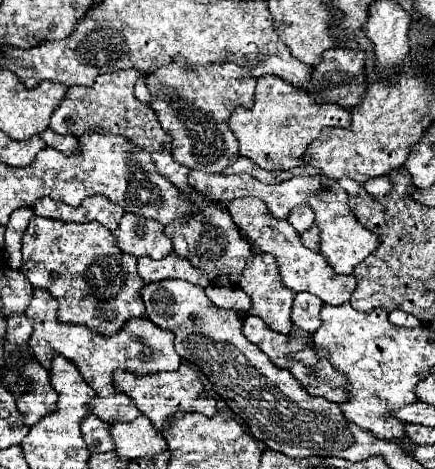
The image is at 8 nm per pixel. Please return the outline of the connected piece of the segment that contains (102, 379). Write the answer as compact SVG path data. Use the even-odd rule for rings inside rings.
M34 287L34 297L32 303L26 309L26 315L34 319L34 333L30 337L30 347L34 351L34 357L42 367L50 371L52 367L52 357L62 355L70 359L70 363L76 365L84 381L96 391L96 397L88 403L90 411L98 415L100 419L108 421L110 425L114 423L126 423L132 421L140 415L138 407L134 401L116 391L112 383L112 373L116 369L132 371L132 373L158 373L158 371L174 371L180 367L182 359L174 349L174 333L158 329L150 319L140 317L140 319L130 319L118 335L98 335L90 331L88 327L82 325L72 325L72 323L60 323L56 319L58 303L50 295L48 289L38 289Z

